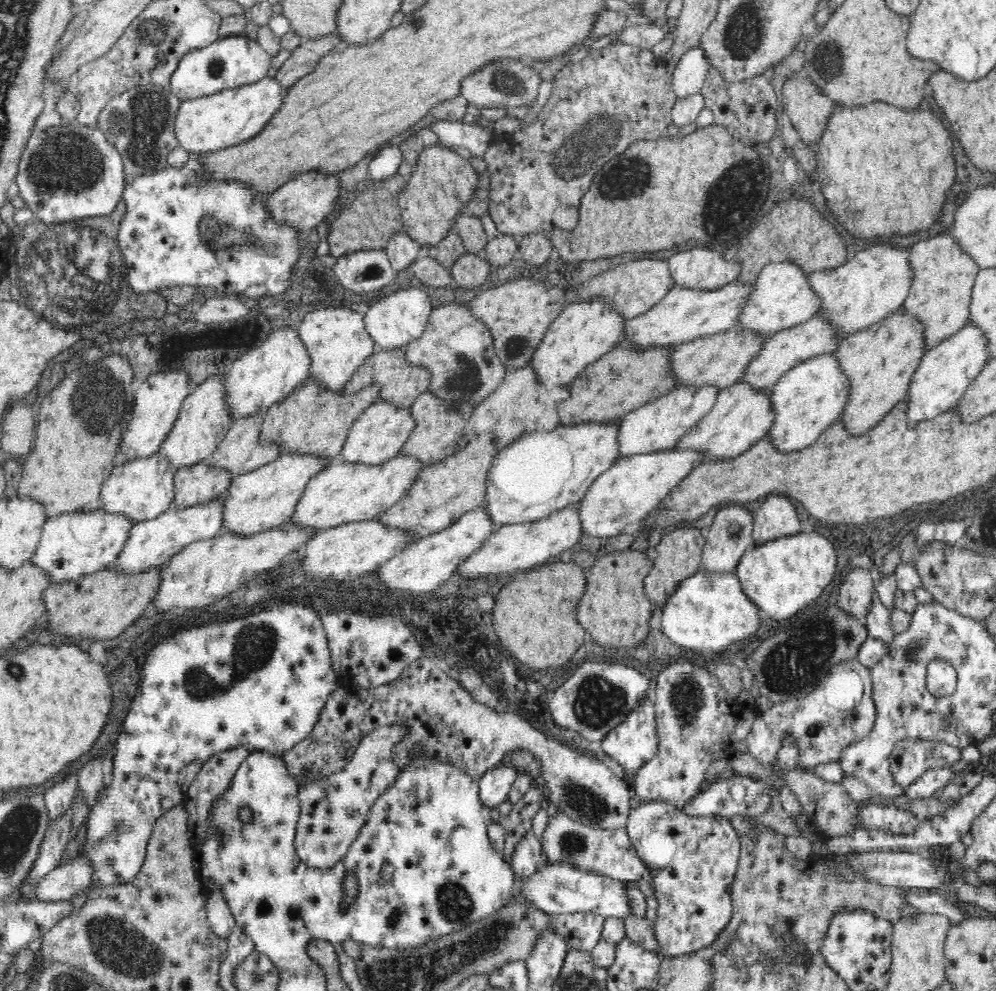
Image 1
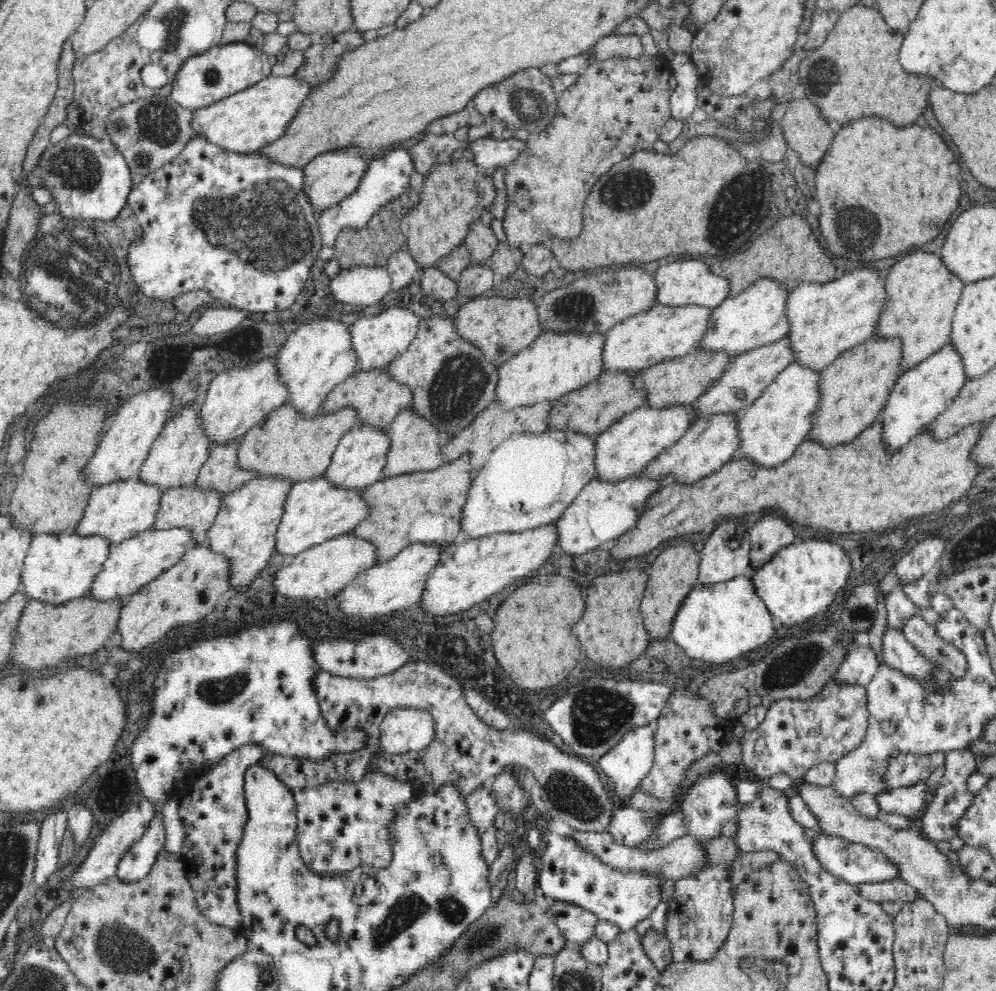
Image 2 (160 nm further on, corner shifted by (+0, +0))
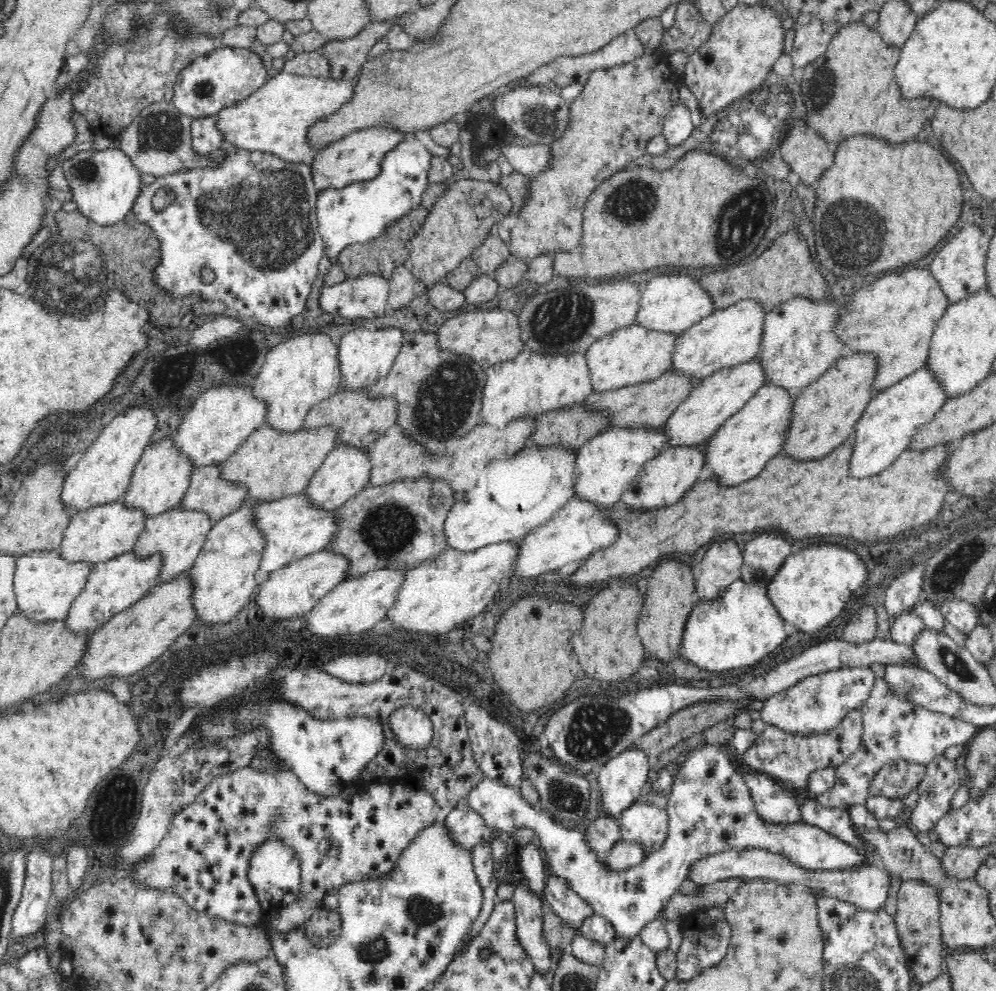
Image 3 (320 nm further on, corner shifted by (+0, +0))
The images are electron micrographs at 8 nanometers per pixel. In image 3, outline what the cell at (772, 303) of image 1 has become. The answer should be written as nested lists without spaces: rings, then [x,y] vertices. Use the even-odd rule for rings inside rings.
[[[746,297],[726,308],[714,309],[678,336],[672,367],[702,380],[714,371],[758,357],[766,328],[766,309],[758,299]]]

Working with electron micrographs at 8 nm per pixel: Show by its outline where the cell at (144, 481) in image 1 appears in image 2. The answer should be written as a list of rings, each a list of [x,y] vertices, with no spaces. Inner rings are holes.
[[[142,477],[118,479],[98,485],[92,492],[88,507],[84,512],[76,530],[82,535],[100,533],[110,539],[110,543],[118,544],[122,540],[136,536],[154,525],[164,490],[158,483],[148,483]]]

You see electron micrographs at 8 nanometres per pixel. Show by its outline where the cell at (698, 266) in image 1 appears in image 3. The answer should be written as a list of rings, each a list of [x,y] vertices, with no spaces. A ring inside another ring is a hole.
[[[674,268],[672,274],[654,276],[643,285],[640,312],[636,322],[651,329],[681,333],[714,310],[713,296],[702,287],[690,270]]]

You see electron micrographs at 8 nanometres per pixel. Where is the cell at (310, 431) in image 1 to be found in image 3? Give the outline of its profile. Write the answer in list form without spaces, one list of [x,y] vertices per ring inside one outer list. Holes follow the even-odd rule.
[[[266,422],[261,428],[252,432],[238,450],[222,464],[222,476],[228,480],[246,483],[249,495],[258,497],[262,503],[292,496],[295,493],[305,492],[307,484],[338,442],[339,433],[333,425],[285,432]]]

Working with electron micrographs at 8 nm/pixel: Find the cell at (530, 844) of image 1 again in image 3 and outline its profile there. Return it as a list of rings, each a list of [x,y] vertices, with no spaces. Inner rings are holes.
[[[516,884],[513,893],[519,940],[529,953],[534,970],[550,974],[551,952],[542,936],[542,897],[522,884]]]

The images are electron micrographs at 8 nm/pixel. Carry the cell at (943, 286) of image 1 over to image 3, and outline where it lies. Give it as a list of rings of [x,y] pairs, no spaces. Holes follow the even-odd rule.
[[[894,268],[873,283],[860,284],[849,298],[850,312],[842,316],[838,335],[850,352],[874,352],[880,355],[877,390],[896,384],[911,372],[926,365],[930,344],[938,322],[950,304],[934,273],[925,268]]]

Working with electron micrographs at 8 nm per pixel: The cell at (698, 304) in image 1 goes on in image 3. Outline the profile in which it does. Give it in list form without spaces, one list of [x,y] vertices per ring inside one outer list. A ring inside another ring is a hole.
[[[634,321],[630,326],[617,328],[601,336],[586,350],[593,390],[622,388],[660,376],[672,367],[674,350],[680,335],[677,332],[651,329]]]

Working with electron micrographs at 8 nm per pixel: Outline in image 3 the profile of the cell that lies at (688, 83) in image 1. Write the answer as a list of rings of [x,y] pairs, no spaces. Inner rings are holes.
[[[682,102],[669,106],[662,130],[668,146],[680,146],[692,134],[694,126],[690,119],[690,111],[690,107]]]

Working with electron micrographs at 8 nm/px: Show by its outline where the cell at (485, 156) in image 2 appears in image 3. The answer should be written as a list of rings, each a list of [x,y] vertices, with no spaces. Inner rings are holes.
[[[514,143],[502,146],[501,152],[510,162],[510,166],[520,174],[530,176],[547,167],[549,145],[546,143],[530,143],[518,146]]]

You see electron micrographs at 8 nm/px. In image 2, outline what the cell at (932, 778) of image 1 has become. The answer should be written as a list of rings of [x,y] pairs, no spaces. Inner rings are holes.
[[[917,782],[913,785],[903,786],[878,794],[875,796],[880,809],[903,815],[916,812],[928,802],[930,798],[930,784]]]

